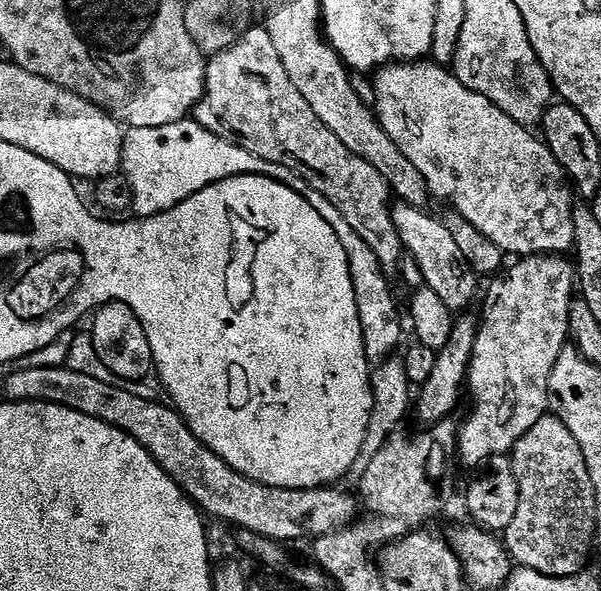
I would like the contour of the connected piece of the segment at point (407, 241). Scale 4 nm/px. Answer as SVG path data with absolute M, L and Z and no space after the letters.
M406 203L393 205L393 222L395 231L399 231L399 239L404 252L415 259L423 273L423 279L428 289L435 291L443 303L454 311L465 311L477 297L478 274L463 259L463 254L455 244L451 231L447 231L444 220L435 218L424 208L417 208Z

